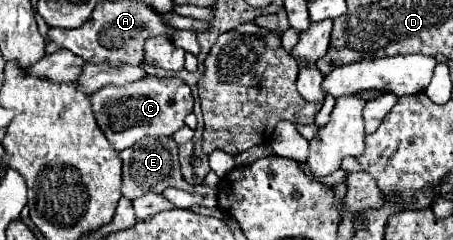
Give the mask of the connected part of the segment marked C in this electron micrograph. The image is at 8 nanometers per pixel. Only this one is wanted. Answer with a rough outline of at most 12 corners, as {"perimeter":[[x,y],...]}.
{"perimeter":[[177,77],[105,85],[93,115],[113,149],[173,135],[193,111]]}

